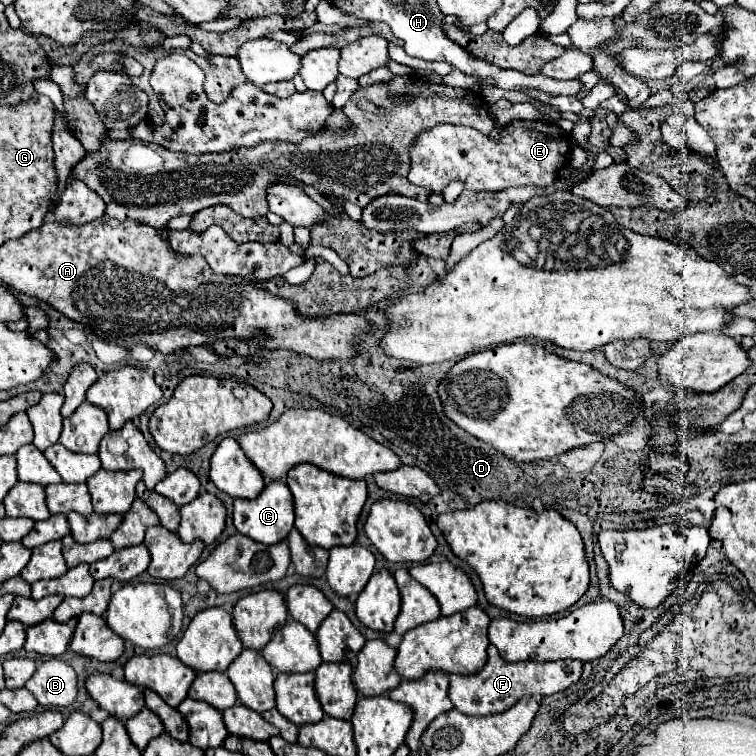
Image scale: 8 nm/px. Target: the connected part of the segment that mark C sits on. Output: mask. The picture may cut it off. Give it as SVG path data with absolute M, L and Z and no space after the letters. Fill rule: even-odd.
M280 481L280 483L270 483L264 487L264 491L256 499L236 499L234 501L234 527L264 545L274 545L280 543L288 537L290 529L294 527L294 501L290 487Z

